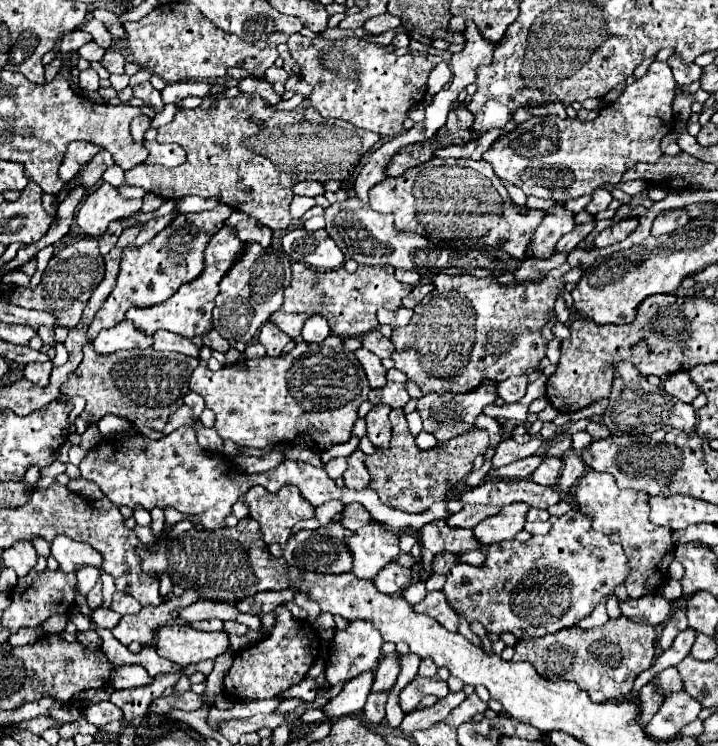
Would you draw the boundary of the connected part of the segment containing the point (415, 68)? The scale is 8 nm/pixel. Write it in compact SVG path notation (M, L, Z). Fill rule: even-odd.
M290 34L288 36L288 48L296 64L300 66L300 78L304 78L310 86L314 86L310 94L310 102L324 118L340 118L346 120L358 128L378 132L382 138L392 138L404 132L402 122L406 120L406 112L414 106L424 102L426 96L426 80L430 70L434 68L426 56L394 56L392 52L386 52L382 44L366 42L364 38L340 38L340 40L328 40L324 36L320 38L306 38L302 34Z

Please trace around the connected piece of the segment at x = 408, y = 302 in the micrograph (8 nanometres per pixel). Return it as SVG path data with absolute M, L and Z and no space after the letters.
M424 284L424 286L414 286L414 290L402 300L402 306L406 306L406 308L414 308L428 292L432 290L432 286L430 284Z

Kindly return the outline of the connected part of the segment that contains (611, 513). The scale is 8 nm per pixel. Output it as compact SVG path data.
M586 470L586 474L580 478L574 490L576 502L580 512L594 518L592 528L598 532L604 532L614 542L622 544L628 560L630 560L630 576L626 580L626 588L630 598L640 598L644 594L656 592L668 574L668 564L674 558L674 544L670 540L672 530L656 526L648 520L648 494L642 490L620 490L616 486L616 480L610 474Z

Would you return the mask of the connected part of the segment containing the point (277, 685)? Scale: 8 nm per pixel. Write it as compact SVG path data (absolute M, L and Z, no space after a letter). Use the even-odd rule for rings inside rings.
M278 606L276 610L276 626L272 634L234 656L234 664L224 676L224 690L234 696L236 700L262 700L262 698L276 698L280 692L286 692L290 686L304 680L308 668L318 656L318 638L314 632L300 632L312 630L306 622L296 620L286 606Z

